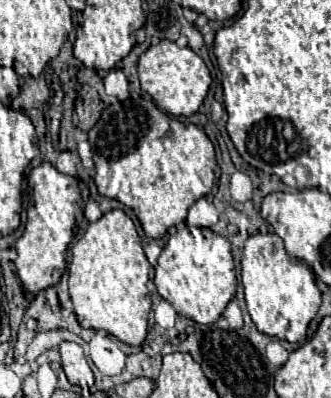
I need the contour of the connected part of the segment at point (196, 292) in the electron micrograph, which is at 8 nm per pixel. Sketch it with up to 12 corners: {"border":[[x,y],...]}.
{"border":[[177,225],[153,283],[179,315],[215,323],[237,291],[229,241]]}

